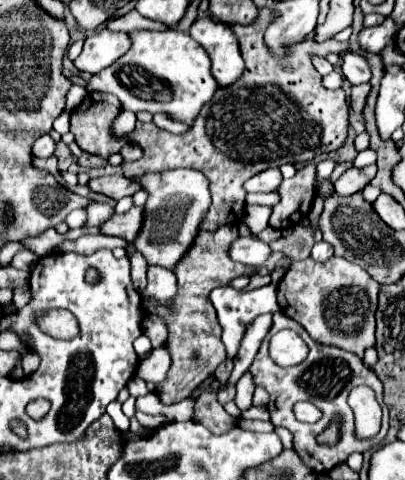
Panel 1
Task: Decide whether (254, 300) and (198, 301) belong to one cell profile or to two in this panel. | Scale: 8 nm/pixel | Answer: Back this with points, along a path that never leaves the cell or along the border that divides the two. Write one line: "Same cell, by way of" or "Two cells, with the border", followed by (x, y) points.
Two cells, with the border (227, 358), (226, 348), (222, 341), (223, 329), (219, 324), (216, 308), (212, 305), (211, 292), (220, 287), (230, 286)

